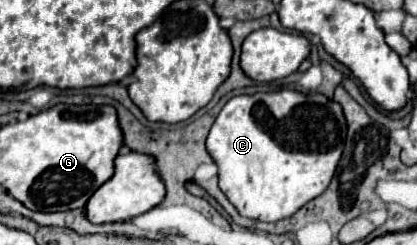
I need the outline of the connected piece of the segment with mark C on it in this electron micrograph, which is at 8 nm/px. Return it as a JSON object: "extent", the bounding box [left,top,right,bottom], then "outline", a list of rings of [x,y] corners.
{"extent":[206,88,346,222],"outline":[[[278,88],[272,92],[230,98],[210,128],[206,148],[218,166],[220,188],[236,210],[252,220],[278,222],[294,216],[298,208],[318,198],[328,188],[338,168],[338,160],[342,158],[346,130],[346,118],[336,100],[330,100],[320,92],[302,94],[298,90]]]}

